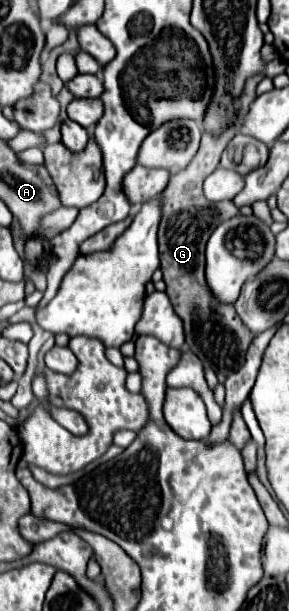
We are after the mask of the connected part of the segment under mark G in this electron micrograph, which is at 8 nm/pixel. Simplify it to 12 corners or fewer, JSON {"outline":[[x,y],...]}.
{"outline":[[240,122],[162,192],[160,270],[184,350],[218,374],[252,334],[206,282],[210,232],[238,214],[202,196]]}

